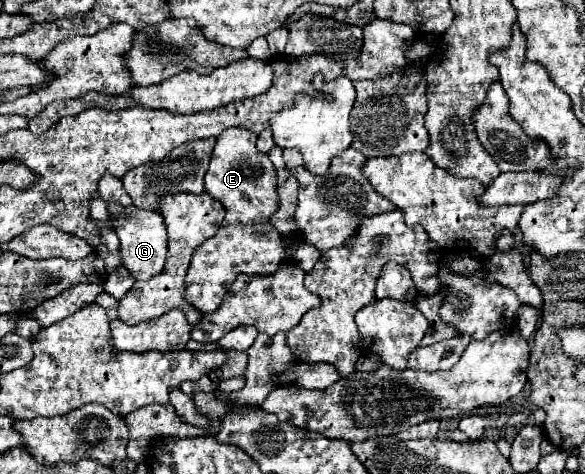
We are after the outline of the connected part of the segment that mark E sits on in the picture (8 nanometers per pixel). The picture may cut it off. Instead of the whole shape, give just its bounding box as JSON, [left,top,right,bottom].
[185,128,287,314]

